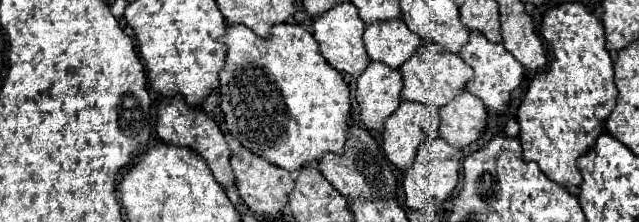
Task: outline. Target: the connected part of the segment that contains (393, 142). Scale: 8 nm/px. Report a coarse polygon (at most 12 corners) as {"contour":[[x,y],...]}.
{"contour":[[402,101],[386,119],[384,153],[410,169],[418,145],[438,137],[440,115]]}

